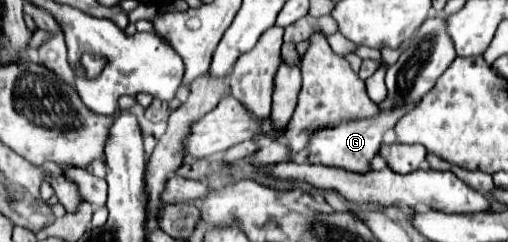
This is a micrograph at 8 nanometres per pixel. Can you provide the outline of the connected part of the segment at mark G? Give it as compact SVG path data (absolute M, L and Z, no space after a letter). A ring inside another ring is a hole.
M393 109L393 111L381 111L379 115L371 117L371 119L355 119L355 121L341 121L337 125L329 125L323 129L317 129L311 139L309 139L309 163L313 165L333 165L339 169L349 169L349 171L357 171L357 173L365 173L369 171L369 161L371 157L379 151L381 147L381 137L389 127L395 127L395 123L399 121L399 117L409 111L407 109Z

